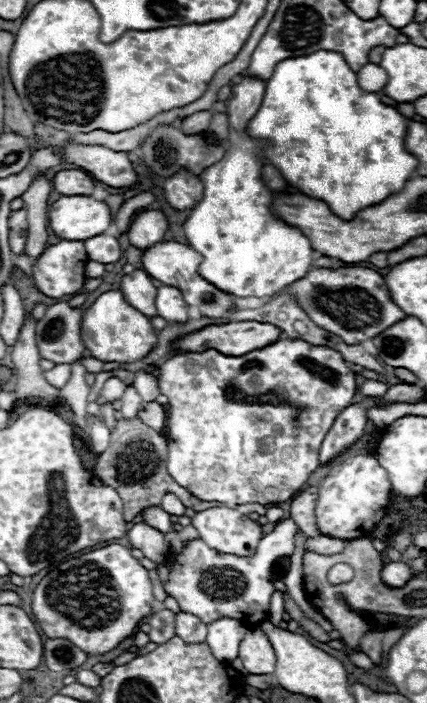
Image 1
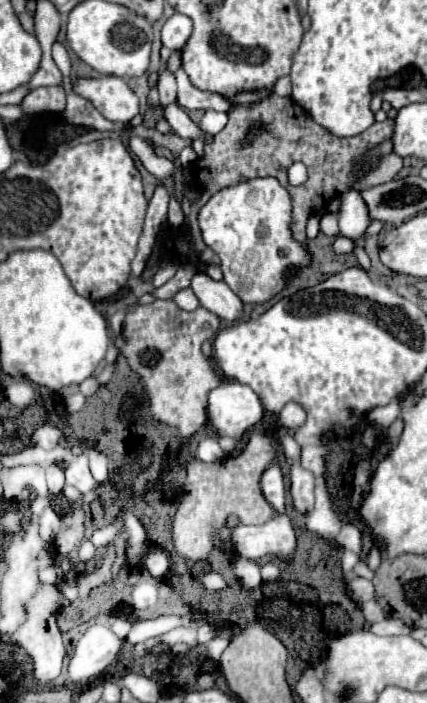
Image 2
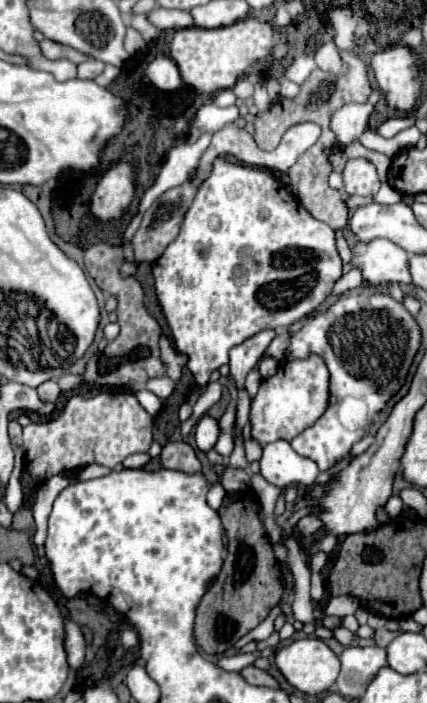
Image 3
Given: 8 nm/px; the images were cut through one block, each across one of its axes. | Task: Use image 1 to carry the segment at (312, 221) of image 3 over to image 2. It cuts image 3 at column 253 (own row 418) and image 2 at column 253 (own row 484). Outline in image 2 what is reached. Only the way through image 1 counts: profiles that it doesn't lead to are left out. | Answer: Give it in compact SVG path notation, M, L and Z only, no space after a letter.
M256 178L224 188L200 210L202 238L220 256L224 280L242 302L262 304L270 300L286 286L284 272L288 266L310 264L308 250L292 238L290 218L290 196L276 178Z

